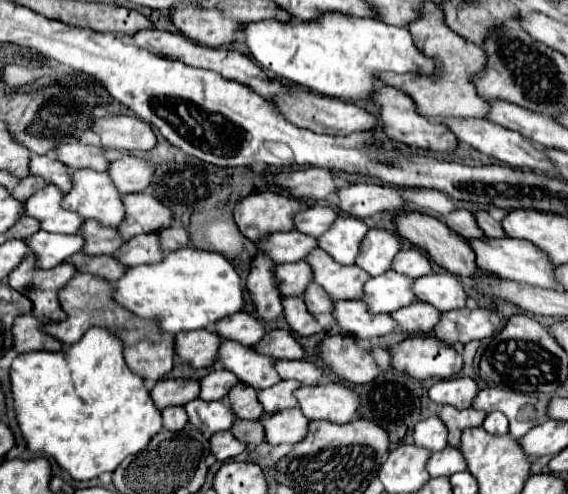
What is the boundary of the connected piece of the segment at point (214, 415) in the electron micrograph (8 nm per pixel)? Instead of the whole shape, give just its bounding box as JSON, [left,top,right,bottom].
[185,399,235,433]

